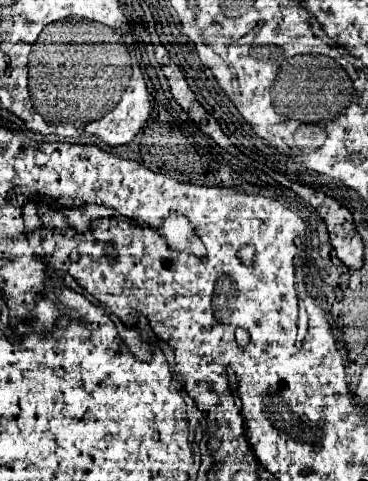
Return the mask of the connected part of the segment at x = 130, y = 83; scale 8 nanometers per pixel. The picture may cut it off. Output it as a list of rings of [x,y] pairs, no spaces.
[[[130,64],[130,76],[126,76],[126,92],[122,92],[122,100],[118,100],[106,116],[90,120],[90,124],[86,124],[86,134],[96,134],[110,146],[128,144],[146,124],[150,110],[152,106],[144,74],[138,64]]]

